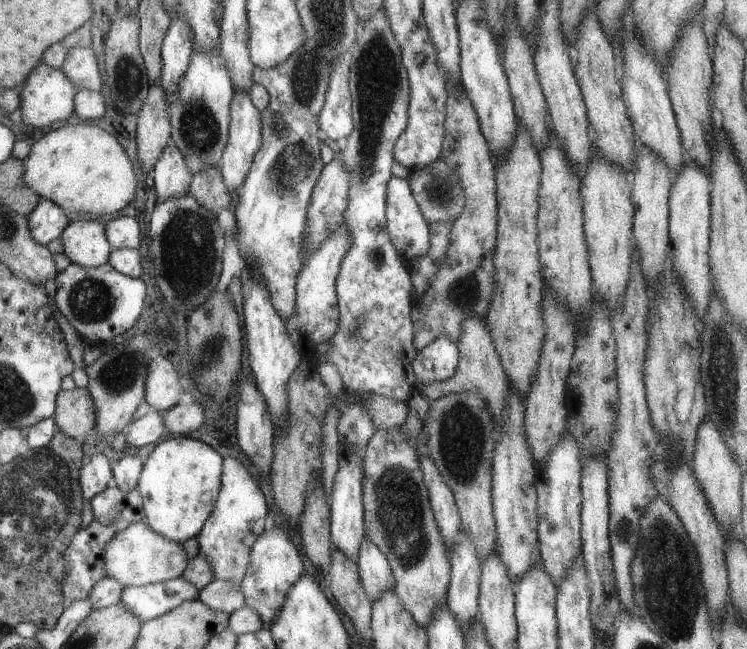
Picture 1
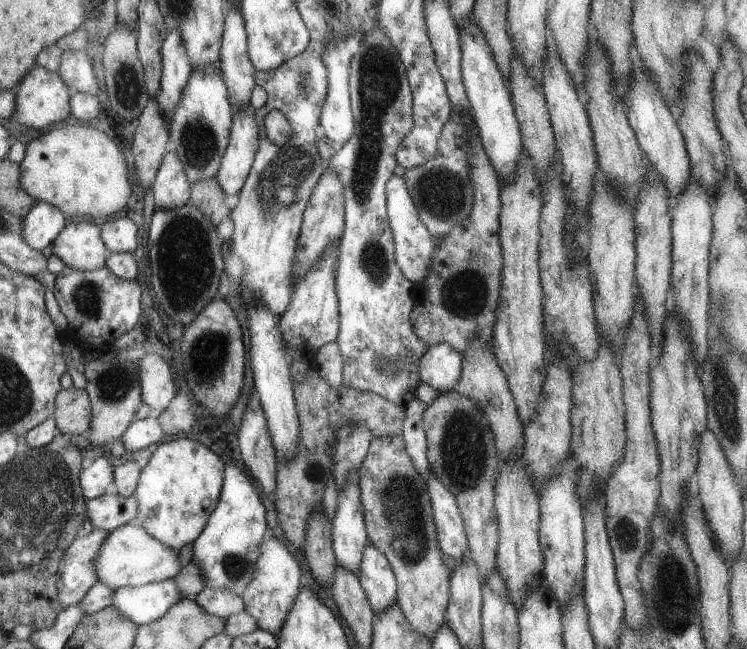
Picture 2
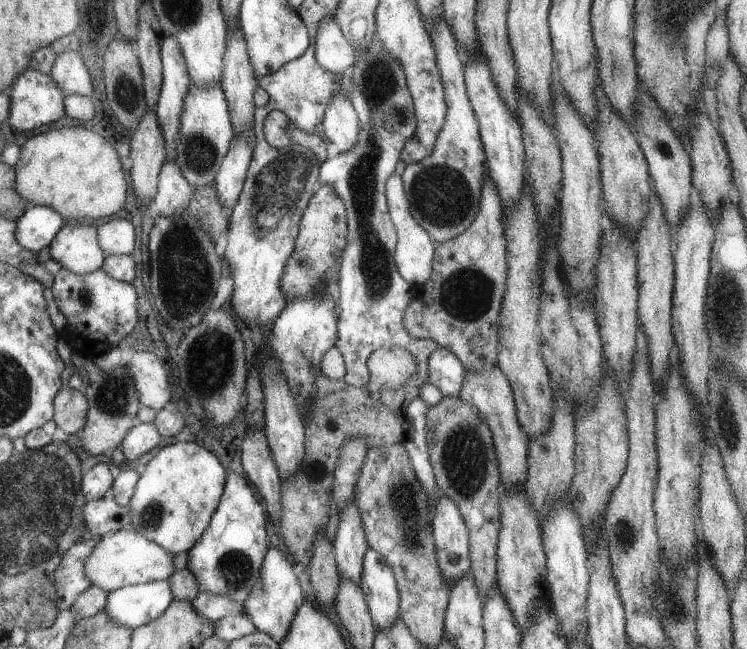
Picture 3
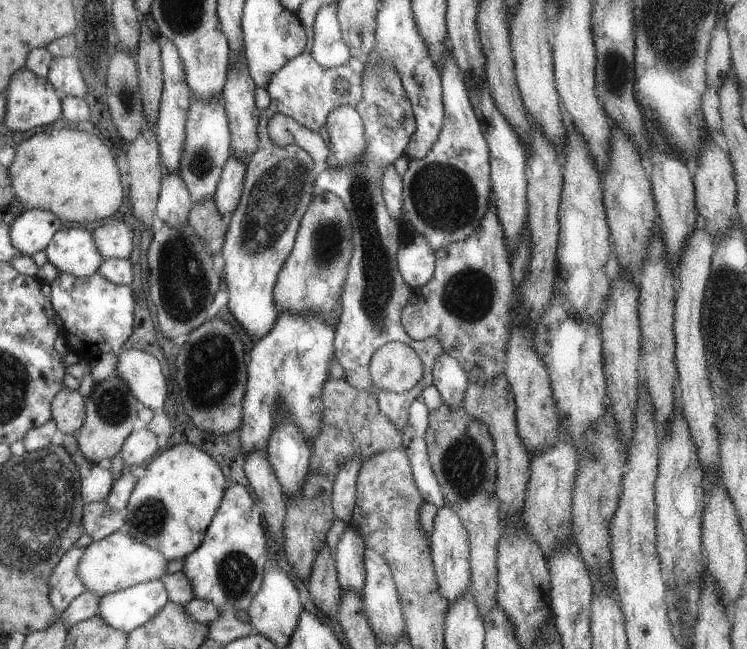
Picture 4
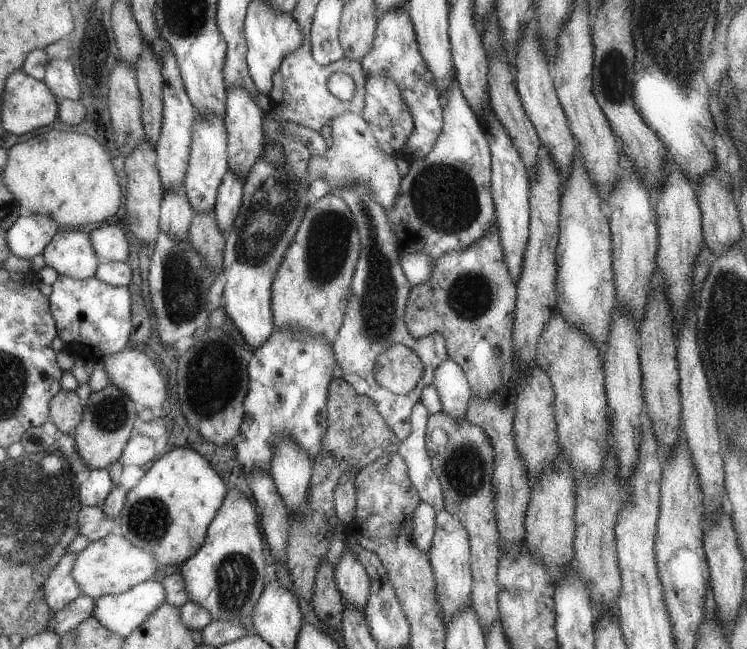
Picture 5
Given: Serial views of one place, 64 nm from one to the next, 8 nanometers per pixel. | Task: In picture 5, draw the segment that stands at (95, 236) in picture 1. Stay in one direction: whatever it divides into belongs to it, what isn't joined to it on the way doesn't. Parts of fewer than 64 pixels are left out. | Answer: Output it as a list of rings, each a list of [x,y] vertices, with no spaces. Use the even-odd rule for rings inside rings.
[[[79,230],[55,232],[41,254],[47,268],[53,268],[57,276],[67,276],[73,280],[93,278],[101,264],[91,244],[91,236]]]

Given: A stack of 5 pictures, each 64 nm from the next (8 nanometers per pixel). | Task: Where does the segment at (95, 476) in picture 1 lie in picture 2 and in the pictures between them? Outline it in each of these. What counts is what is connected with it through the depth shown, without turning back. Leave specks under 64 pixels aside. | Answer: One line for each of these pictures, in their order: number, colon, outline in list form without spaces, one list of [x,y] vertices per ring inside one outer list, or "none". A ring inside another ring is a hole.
2: [[[105,458],[93,460],[91,466],[87,466],[85,470],[81,470],[79,484],[81,484],[81,490],[83,490],[85,502],[103,496],[113,486],[113,470],[111,470],[111,464]]]

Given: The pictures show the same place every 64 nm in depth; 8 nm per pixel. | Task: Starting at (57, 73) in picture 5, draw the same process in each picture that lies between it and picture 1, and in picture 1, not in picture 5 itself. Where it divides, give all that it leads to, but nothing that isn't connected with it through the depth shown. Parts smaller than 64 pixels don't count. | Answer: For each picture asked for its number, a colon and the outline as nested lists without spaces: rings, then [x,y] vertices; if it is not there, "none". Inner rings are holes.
1: [[[71,48],[61,64],[61,70],[73,86],[91,92],[105,92],[105,82],[101,80],[103,72],[91,48]]]
2: [[[63,52],[57,74],[73,92],[95,96],[99,92],[99,82],[91,64],[91,58],[85,52]]]
3: [[[77,52],[59,54],[55,58],[55,62],[53,62],[53,68],[51,68],[49,76],[69,96],[85,96],[85,98],[89,98],[91,92],[93,92],[91,74],[89,74],[83,58]]]
4: [[[65,56],[65,58],[53,58],[49,64],[49,72],[45,76],[57,92],[63,92],[65,96],[81,98],[85,94],[85,78],[79,68],[79,62],[75,56]]]

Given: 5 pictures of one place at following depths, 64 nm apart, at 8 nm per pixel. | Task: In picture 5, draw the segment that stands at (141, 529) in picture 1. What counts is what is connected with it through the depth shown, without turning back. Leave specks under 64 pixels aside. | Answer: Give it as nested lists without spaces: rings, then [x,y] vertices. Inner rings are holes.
[[[109,532],[105,538],[91,542],[85,550],[77,554],[77,560],[71,570],[71,578],[79,584],[81,596],[89,596],[93,600],[99,600],[101,596],[115,596],[123,594],[131,588],[135,588],[141,582],[147,582],[155,572],[159,570],[157,558],[135,548],[129,540],[123,536],[115,536]]]

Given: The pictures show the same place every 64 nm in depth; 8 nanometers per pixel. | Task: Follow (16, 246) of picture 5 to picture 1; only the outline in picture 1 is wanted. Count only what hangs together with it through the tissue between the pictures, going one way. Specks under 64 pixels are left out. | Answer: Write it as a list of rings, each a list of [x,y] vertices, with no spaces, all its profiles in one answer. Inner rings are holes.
[[[41,200],[35,206],[35,210],[27,216],[27,220],[31,238],[41,246],[47,246],[51,240],[59,238],[63,228],[69,224],[67,212],[51,200]]]

